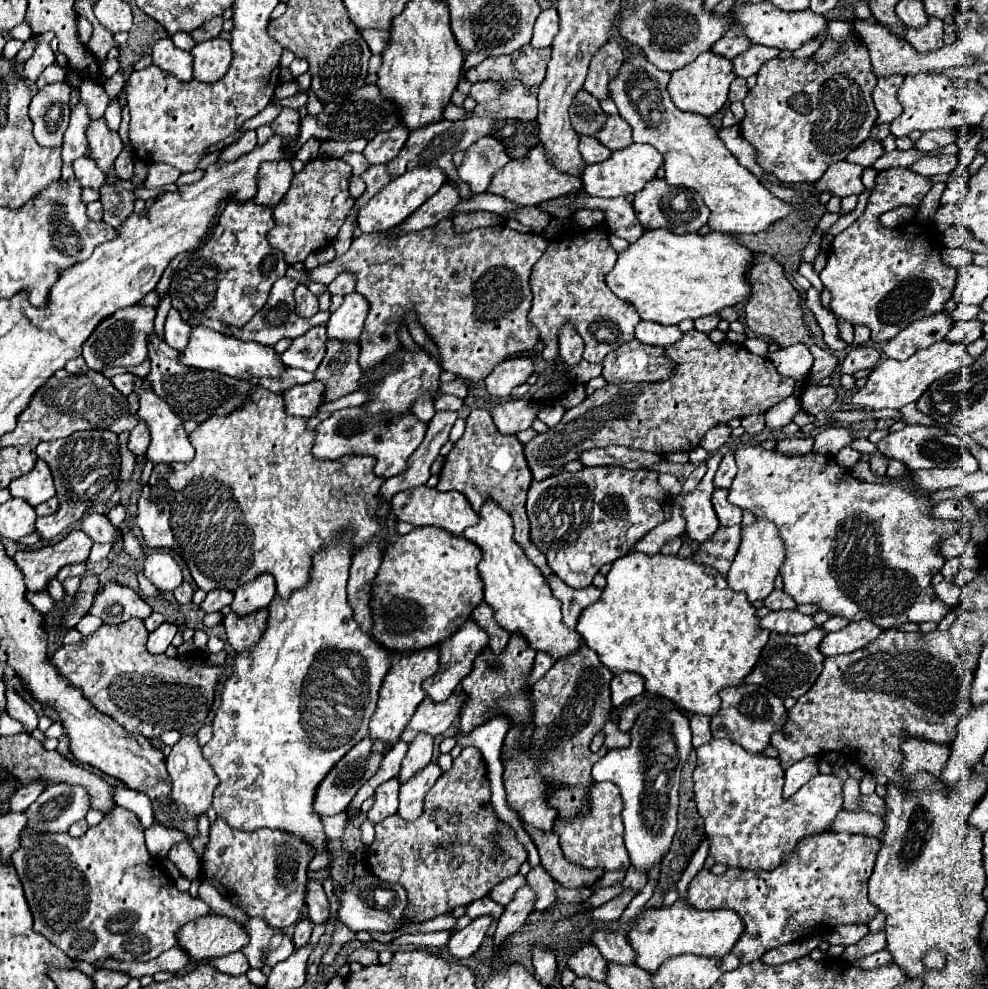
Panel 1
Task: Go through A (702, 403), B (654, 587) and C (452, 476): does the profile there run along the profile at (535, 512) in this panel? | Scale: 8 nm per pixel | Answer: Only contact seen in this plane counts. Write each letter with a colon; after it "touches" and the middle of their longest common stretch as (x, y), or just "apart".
A: touches (547, 477)
B: touches (621, 556)
C: touches (529, 532)

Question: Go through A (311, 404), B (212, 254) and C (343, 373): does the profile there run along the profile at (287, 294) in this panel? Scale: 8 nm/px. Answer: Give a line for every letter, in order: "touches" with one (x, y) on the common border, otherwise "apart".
A: apart
B: touches (256, 311)
C: apart

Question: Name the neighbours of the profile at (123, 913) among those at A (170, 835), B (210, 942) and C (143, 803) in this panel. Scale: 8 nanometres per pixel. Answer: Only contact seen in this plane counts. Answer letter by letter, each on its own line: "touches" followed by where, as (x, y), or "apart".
A: touches (147, 848)
B: touches (187, 922)
C: touches (133, 813)

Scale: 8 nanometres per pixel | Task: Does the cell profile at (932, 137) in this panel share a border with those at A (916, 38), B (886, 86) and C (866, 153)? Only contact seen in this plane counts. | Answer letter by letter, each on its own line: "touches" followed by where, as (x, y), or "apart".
A: apart
B: apart
C: apart

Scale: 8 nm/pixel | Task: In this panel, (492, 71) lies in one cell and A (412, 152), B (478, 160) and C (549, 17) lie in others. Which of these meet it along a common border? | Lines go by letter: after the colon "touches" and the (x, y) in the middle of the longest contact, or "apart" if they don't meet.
A: touches (506, 83)
B: apart
C: touches (539, 48)

